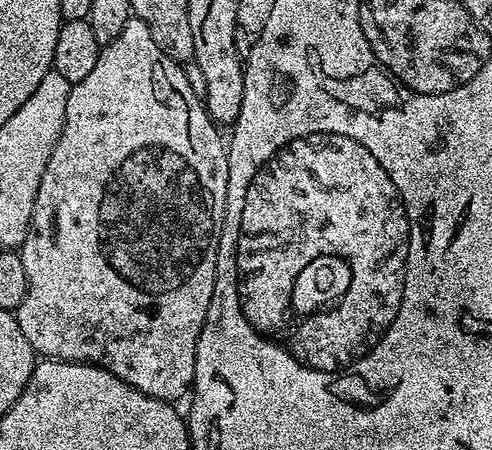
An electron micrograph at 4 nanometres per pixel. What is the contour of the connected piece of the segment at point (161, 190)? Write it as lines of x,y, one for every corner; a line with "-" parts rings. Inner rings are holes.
131,18
117,38
99,51
96,66
88,73
88,78
73,85
68,94
66,121
38,187
30,231
20,246
24,274
28,274
28,290
24,294
24,302
16,309
16,315
20,330
24,330
24,338
28,338
39,357
97,364
116,374
116,378
128,386
157,400
178,402
185,392
187,395
191,391
196,370
196,346
212,302
214,274
218,271
218,243
222,223
226,220
230,177
228,148
224,136
222,140
217,131
221,132
206,113
203,97
192,94
185,67
179,61
168,58
168,54
156,46
156,38
152,38
152,30
148,30
143,20

